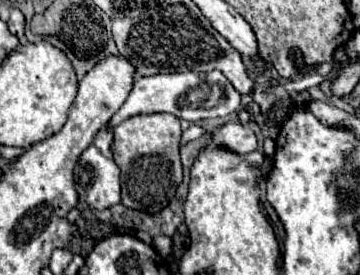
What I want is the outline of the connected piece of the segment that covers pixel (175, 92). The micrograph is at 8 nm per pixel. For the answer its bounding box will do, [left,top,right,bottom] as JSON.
[109,71,241,127]

